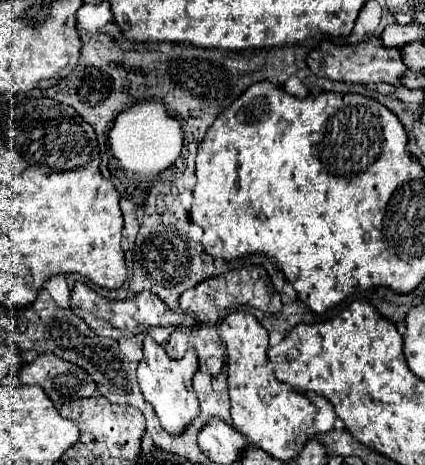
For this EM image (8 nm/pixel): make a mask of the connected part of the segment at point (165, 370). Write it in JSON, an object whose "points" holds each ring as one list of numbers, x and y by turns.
{"points":[[149,335,143,341,143,359,137,367,137,379,143,397,153,405,161,427,171,435,179,435,185,431,185,425,199,413,197,395,191,387,191,377,197,371,197,353,189,347,183,359,171,359,165,349,155,343]]}

